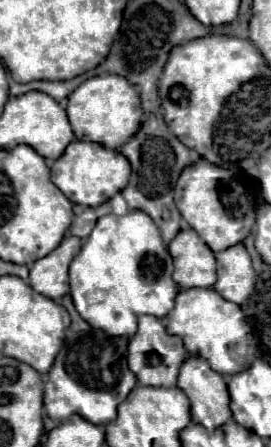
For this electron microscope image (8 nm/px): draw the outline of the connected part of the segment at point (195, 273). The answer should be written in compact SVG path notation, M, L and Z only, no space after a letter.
M181 230L169 244L169 254L175 266L173 280L181 288L209 288L217 280L215 256L195 230Z

